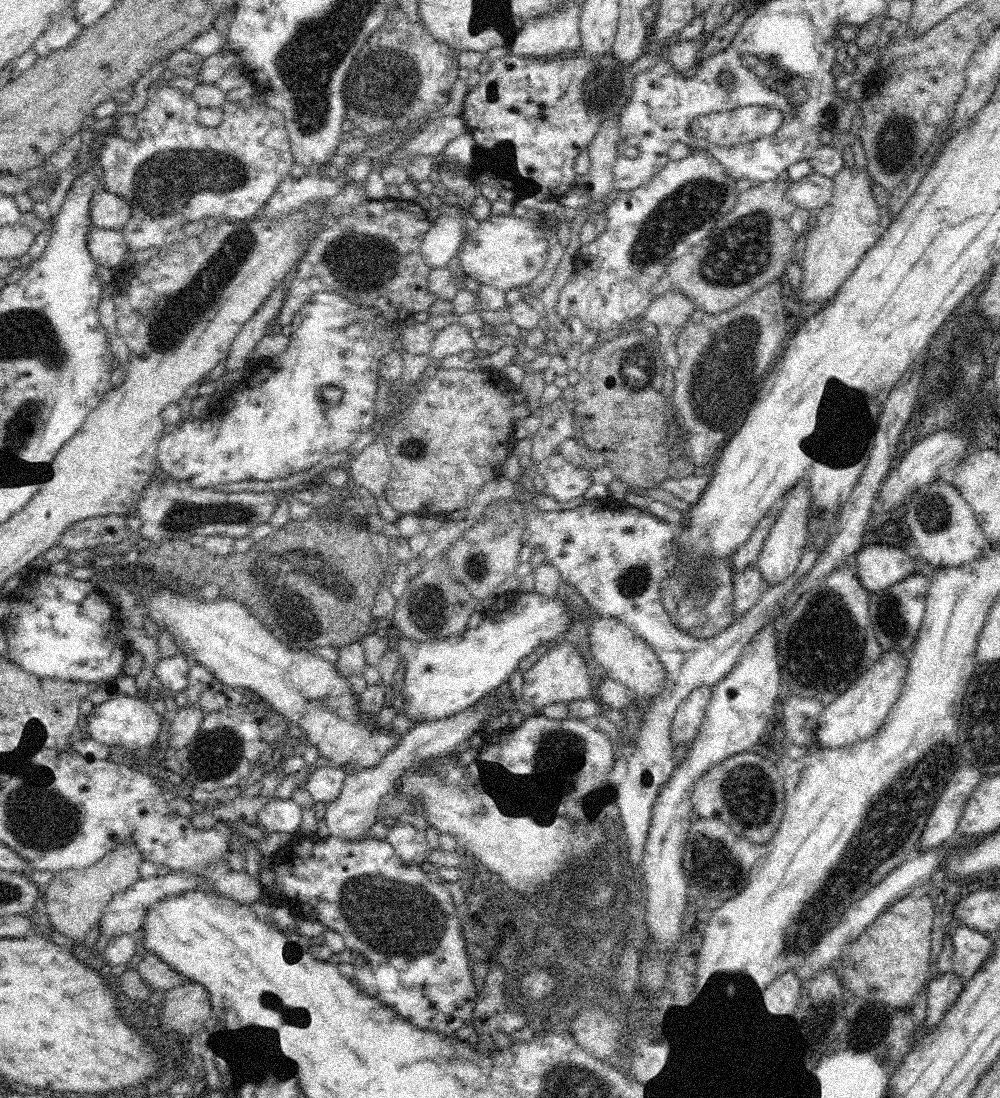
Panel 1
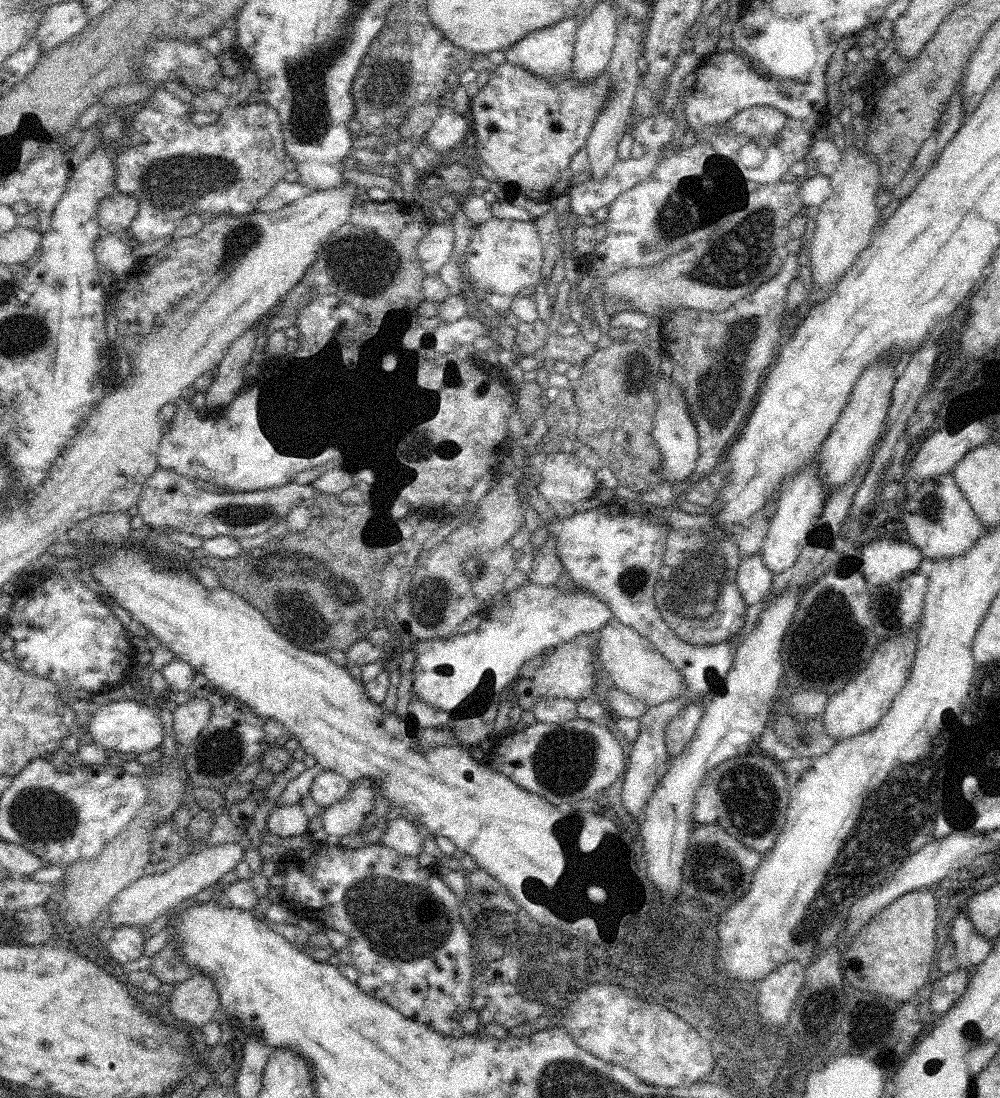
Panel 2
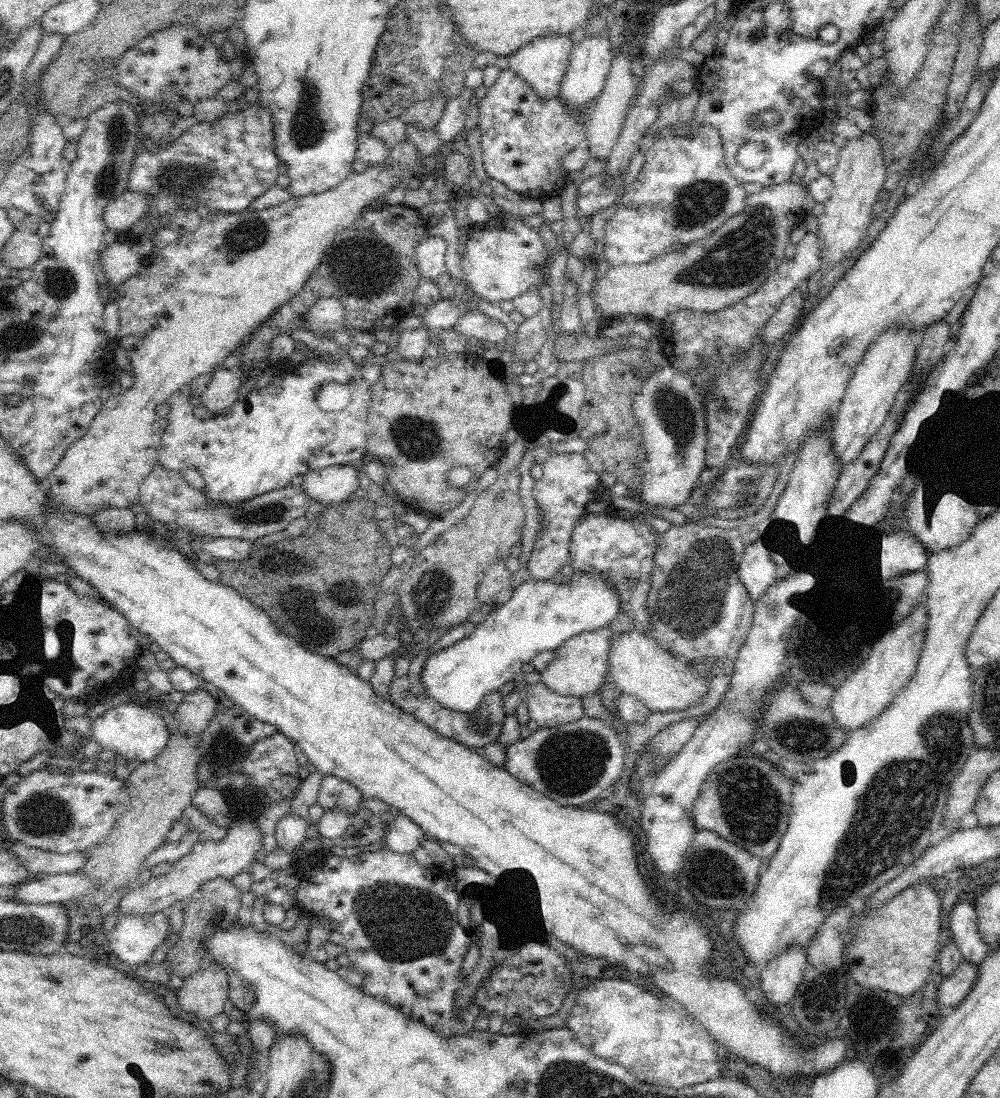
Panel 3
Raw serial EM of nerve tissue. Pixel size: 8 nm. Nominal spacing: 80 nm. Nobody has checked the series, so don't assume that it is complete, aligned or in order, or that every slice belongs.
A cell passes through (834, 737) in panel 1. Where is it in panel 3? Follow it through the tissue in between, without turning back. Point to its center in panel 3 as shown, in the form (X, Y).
(859, 700)

